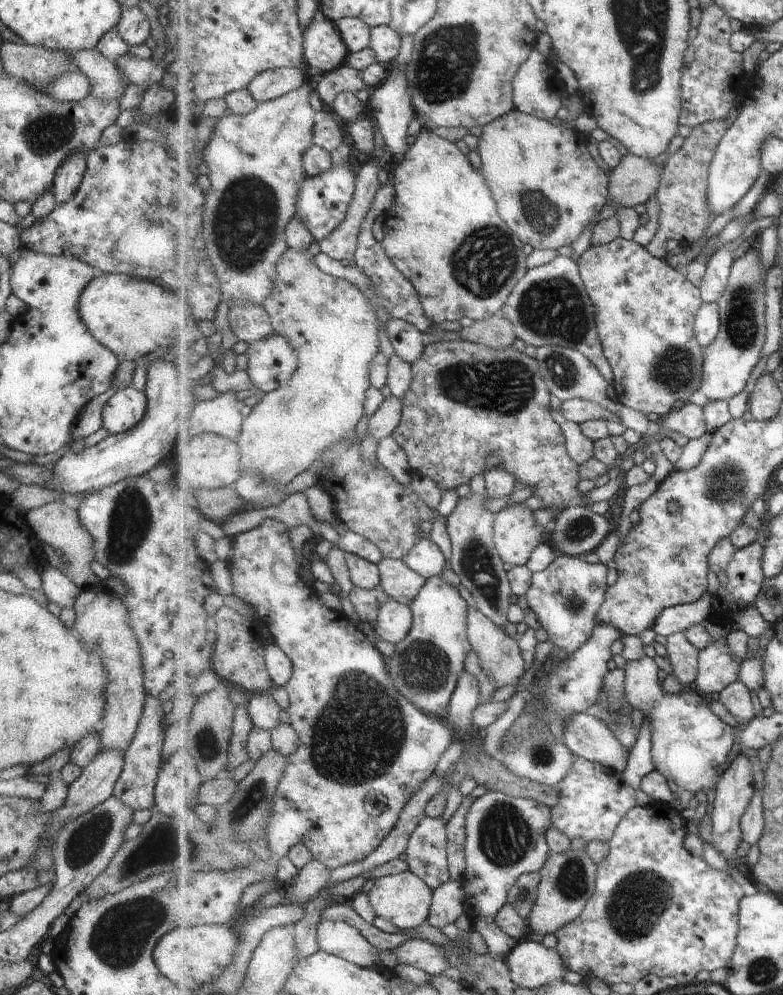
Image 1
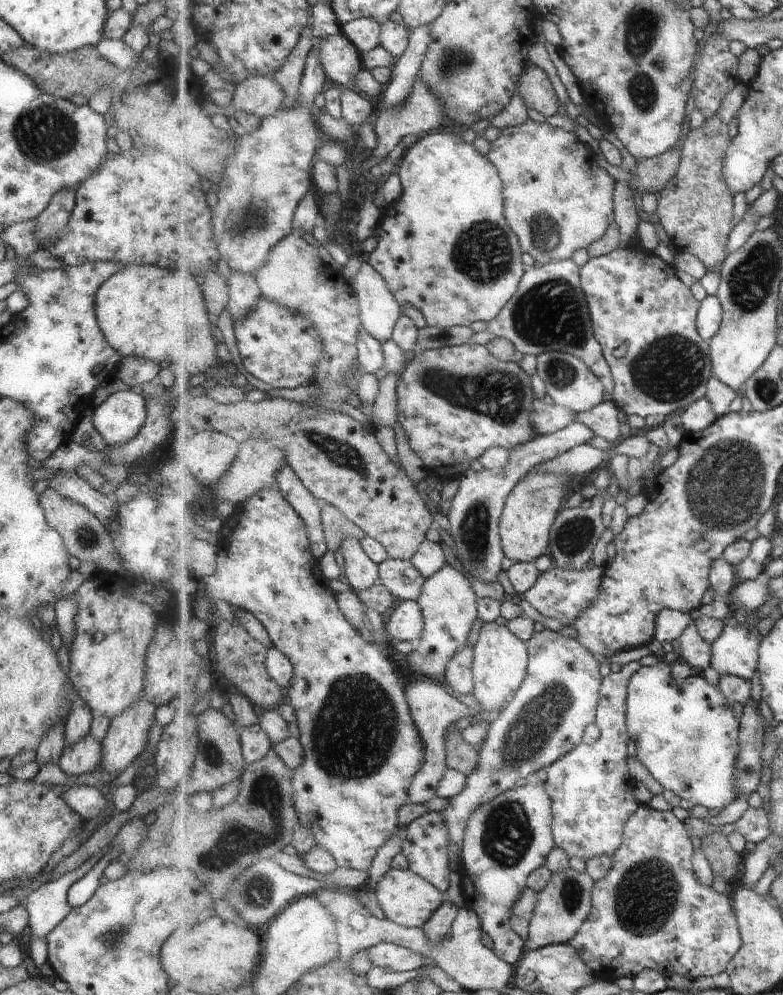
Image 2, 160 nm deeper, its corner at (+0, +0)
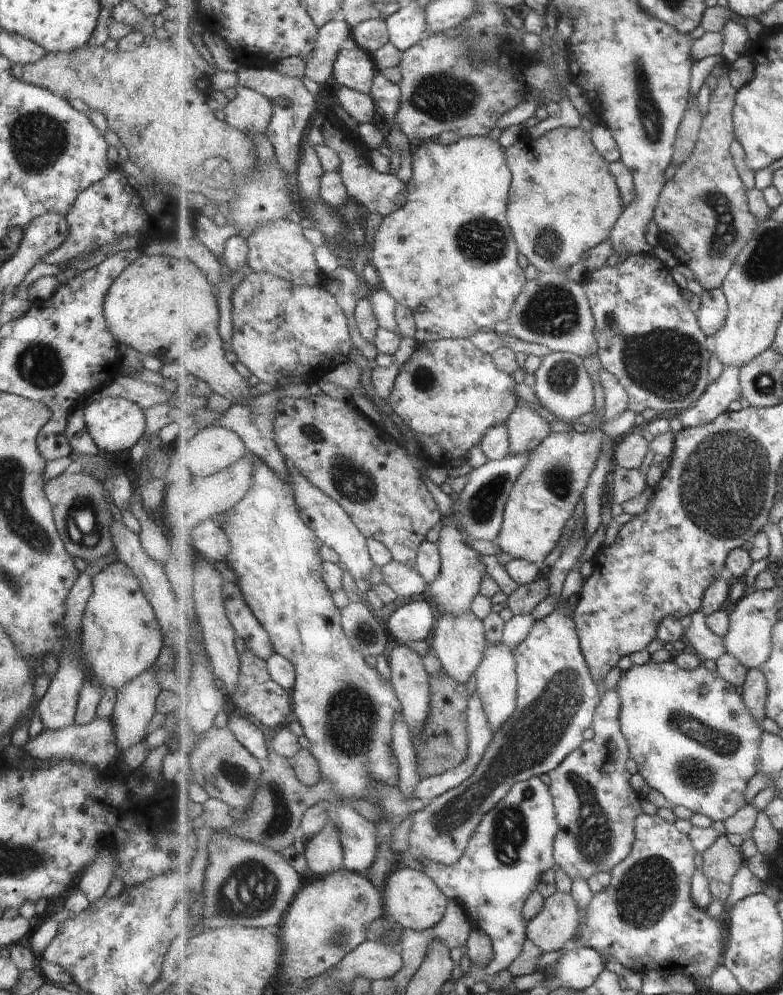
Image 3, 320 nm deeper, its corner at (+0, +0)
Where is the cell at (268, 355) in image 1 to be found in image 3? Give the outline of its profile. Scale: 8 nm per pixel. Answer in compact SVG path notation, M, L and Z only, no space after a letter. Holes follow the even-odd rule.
M251 273L244 278L240 285L234 290L232 294L232 323L234 325L234 329L232 330L232 347L235 352L238 361L240 361L252 374L253 379L261 381L263 383L267 383L273 388L277 386L287 386L289 384L312 384L318 383L321 381L321 378L325 377L325 374L331 372L344 364L349 360L350 353L352 350L351 344L351 334L349 331L352 327L349 327L347 324L348 316L345 315L345 312L341 309L337 300L327 292L327 290L321 290L321 288L295 288L293 284L289 284L289 282L285 282L285 280L281 280L281 278L277 278L277 276L271 276L271 274L257 274Z

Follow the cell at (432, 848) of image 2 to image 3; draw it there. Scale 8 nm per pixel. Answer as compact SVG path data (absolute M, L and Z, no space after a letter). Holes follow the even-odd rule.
M533 777L527 781L517 782L505 799L501 800L491 812L485 814L459 864L447 866L429 858L421 858L418 861L421 870L440 887L448 899L458 901L473 920L475 927L484 931L492 940L494 958L486 966L486 973L491 977L499 974L501 970L508 969L524 950L525 942L528 941L526 935L528 924L523 918L524 907L533 892L537 891L537 886L540 886L541 876L547 870L554 870L557 867L554 854L559 830L550 786L547 786L541 778Z

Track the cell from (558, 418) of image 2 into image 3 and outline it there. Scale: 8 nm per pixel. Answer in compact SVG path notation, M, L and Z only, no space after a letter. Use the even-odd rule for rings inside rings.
M519 405L506 428L510 437L510 454L533 452L553 434L549 430L549 420L529 406Z

